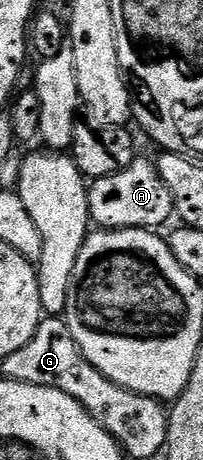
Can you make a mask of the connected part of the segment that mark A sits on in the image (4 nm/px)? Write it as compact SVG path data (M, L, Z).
M136 158L127 168L121 168L116 174L97 177L88 188L88 206L90 207L91 221L99 229L104 228L148 228L151 230L161 229L161 224L166 224L175 215L174 199L164 186L164 178L160 178L157 163L153 159L142 160Z

